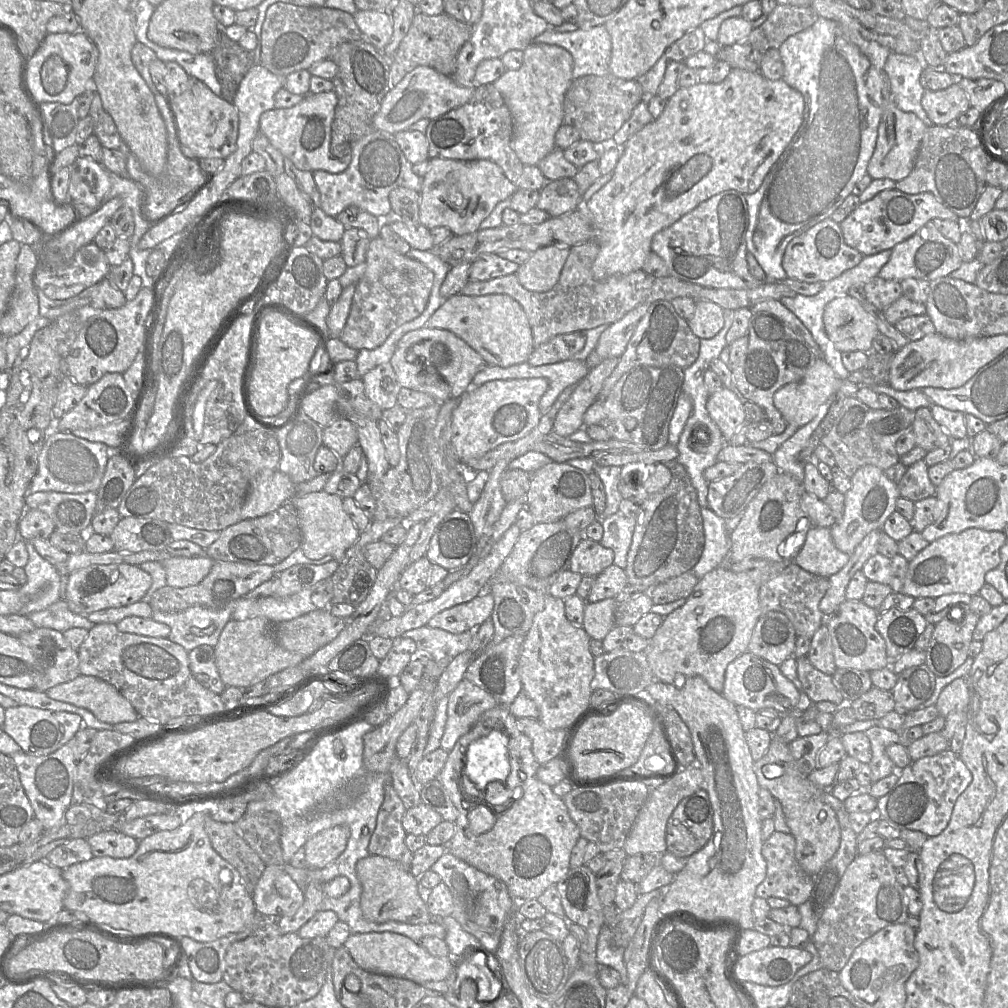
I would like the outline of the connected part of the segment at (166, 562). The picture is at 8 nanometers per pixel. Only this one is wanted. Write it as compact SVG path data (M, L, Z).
M169 557L160 562L166 573L166 583L175 588L197 585L210 572L213 560L200 557Z

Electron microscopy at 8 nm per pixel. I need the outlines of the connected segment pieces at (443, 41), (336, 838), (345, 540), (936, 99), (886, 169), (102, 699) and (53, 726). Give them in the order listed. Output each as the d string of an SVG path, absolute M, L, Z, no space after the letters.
M417 12L406 36L390 59L390 89L418 66L427 66L441 74L451 76L456 69L458 52L472 35L473 26L460 22L446 13L428 16Z
M334 826L312 836L303 846L306 867L322 869L336 860L345 850L349 830L345 826Z
M324 491L314 492L302 497L293 497L292 501L298 516L301 530L301 545L304 555L311 560L319 560L331 555L338 563L342 561L345 552L359 538L360 531L344 511L343 498Z
M957 84L938 91L924 91L921 105L933 125L953 125L971 105L966 92Z
M883 72L883 80L885 81L882 88L884 110L878 126L875 149L867 165L867 173L872 179L890 179L897 182L911 173L927 127L915 114L904 112L895 105L885 72Z
M80 674L71 681L49 688L45 693L54 700L85 708L109 724L131 722L139 717L130 701L112 684L95 676Z
M19 704L16 707L5 708L5 720L2 728L17 742L23 752L40 756L59 749L73 738L83 726L83 719L76 713L53 711Z

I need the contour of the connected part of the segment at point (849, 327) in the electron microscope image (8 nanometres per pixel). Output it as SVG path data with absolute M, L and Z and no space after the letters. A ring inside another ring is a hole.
M852 296L830 301L823 323L827 336L840 352L873 351L872 343L879 333L876 321Z

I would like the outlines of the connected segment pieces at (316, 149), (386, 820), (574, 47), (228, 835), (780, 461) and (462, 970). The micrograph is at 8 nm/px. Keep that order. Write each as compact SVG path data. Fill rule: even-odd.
M335 91L309 93L300 103L291 108L274 108L264 112L260 117L260 132L298 169L341 173L351 162L352 145L349 142L333 145L331 142L331 126L336 105Z
M391 783L384 785L384 800L378 811L376 826L368 844L370 855L379 855L400 863L409 869L413 853L405 845L407 833L401 821L406 812Z
M605 25L588 30L577 28L570 32L557 32L548 28L534 42L563 47L573 57L572 78L585 75L603 76L610 73L612 42Z
M206 816L204 830L212 848L238 871L246 890L252 894L266 865L236 832L235 823L216 822Z
M828 403L821 407L816 417L799 428L772 454L772 462L780 471L794 477L800 484L804 480L804 466L798 461L798 454L806 447L812 434L828 412Z
M480 948L468 951L459 956L460 961L455 959L454 973L447 978L448 987L451 986L454 993L460 993L460 986L465 979L472 979L477 987L476 1000L483 1003L490 1003L499 997L501 982L487 966L487 958Z

